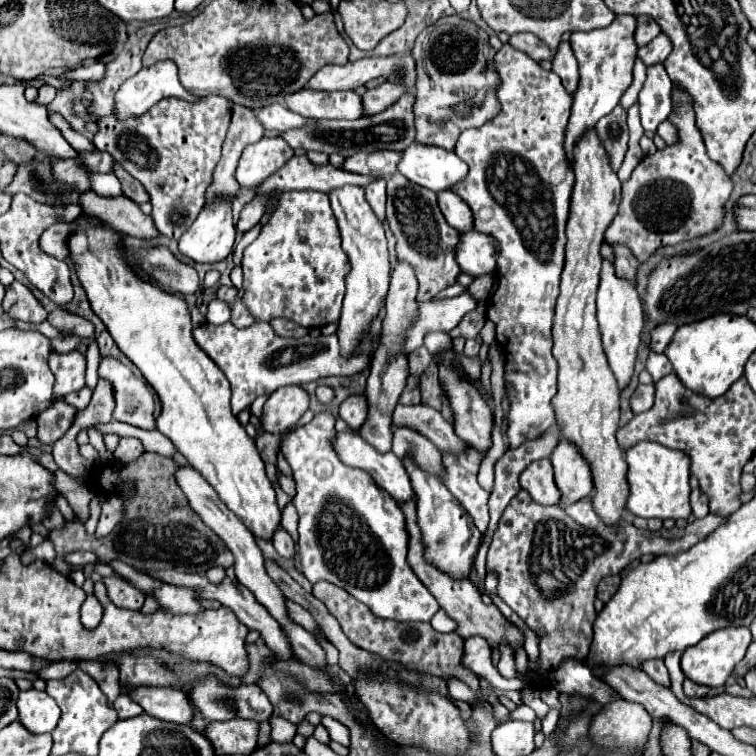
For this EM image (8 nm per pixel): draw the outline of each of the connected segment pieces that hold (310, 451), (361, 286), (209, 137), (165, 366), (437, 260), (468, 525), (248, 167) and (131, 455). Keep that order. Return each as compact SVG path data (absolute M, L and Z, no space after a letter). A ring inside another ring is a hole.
M324 412L316 414L310 424L282 436L280 442L280 450L296 480L296 496L292 502L300 514L298 532L304 576L312 584L326 580L344 588L356 600L366 604L370 612L376 610L380 618L430 622L440 606L406 562L408 532L404 514L396 500L372 482L368 472L344 466L336 458L332 448L334 434L334 416ZM320 462L332 466L326 476L316 472Z
M344 186L340 190L332 190L328 196L342 234L342 250L346 252L352 266L350 274L346 276L346 296L344 296L344 306L342 306L342 314L336 330L338 342L340 342L340 354L348 358L360 346L364 334L370 330L372 322L376 320L384 304L388 282L390 282L390 260L388 260L384 228L376 218L376 214L370 210L364 198L364 188Z
M206 96L198 102L186 102L180 98L164 98L152 106L142 118L130 118L130 120L116 120L112 114L100 118L98 134L92 138L96 148L100 152L112 154L114 160L118 160L126 172L130 172L150 194L150 202L154 206L152 220L160 234L178 240L198 218L202 206L204 206L204 192L212 180L212 170L220 160L222 142L226 138L228 122L230 122L230 108L232 102L222 96Z
M108 224L78 226L68 236L68 248L70 248L68 260L72 262L76 276L88 294L92 310L106 324L118 348L140 368L144 378L152 384L152 388L160 396L162 414L158 416L158 430L176 444L178 452L188 460L188 464L208 480L208 484L220 494L222 502L248 526L248 530L254 536L272 538L274 530L280 524L276 492L270 480L266 478L264 462L256 450L254 440L248 438L246 430L232 414L230 384L226 376L192 338L190 310L186 300L178 294L168 294L166 290L160 290L158 286L144 282L134 270L134 266L126 260L122 232L110 228Z
M394 172L388 178L386 216L390 230L398 240L396 242L398 258L410 262L416 268L416 276L420 282L418 300L430 300L440 290L456 282L460 268L454 258L454 248L460 240L460 234L444 220L436 202L436 194L432 190L416 186L414 182L408 182L400 172Z
M412 450L406 454L406 460L402 460L404 468L408 470L416 502L418 502L418 524L422 528L422 540L426 544L426 558L436 564L442 572L454 576L454 578L470 578L472 558L478 550L480 532L468 518L466 510L452 498L448 488L432 474L420 470L416 466L416 460L412 458Z
M262 138L244 148L236 166L236 180L242 188L256 188L264 178L270 178L294 156L294 150L282 138Z
M120 437L117 449L113 455L122 464L128 464L145 452L143 444L134 437Z

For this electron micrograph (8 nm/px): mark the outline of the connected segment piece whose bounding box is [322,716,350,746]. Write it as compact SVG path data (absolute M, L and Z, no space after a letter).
M324 716L324 718L322 718L322 726L326 726L326 730L328 730L328 734L330 734L332 740L336 740L336 742L340 742L340 744L344 744L344 746L350 746L348 728L344 728L340 722L336 722L336 720L330 718L330 716Z

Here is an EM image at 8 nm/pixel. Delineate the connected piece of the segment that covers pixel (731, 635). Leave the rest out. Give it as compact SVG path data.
M748 628L716 630L716 634L708 634L708 638L704 638L704 642L690 646L688 650L682 652L682 670L684 670L686 678L690 678L696 684L720 688L730 680L734 666L744 658L750 642L752 642L752 634Z

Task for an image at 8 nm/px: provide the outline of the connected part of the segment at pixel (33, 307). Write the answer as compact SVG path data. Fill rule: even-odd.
M14 280L12 286L6 288L2 308L14 320L22 320L22 322L44 322L48 316L46 308L36 300L32 290L18 280Z

